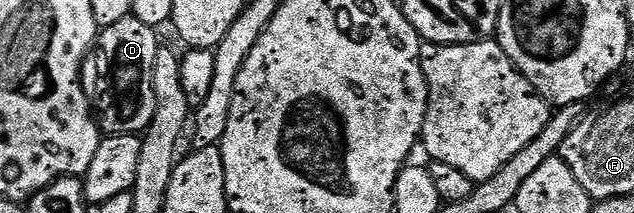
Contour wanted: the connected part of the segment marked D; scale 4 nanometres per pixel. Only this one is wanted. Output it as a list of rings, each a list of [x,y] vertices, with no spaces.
[[[124,19],[98,34],[93,50],[81,64],[81,85],[106,136],[141,135],[151,125],[155,117],[153,70],[159,50],[157,35],[143,21]]]

